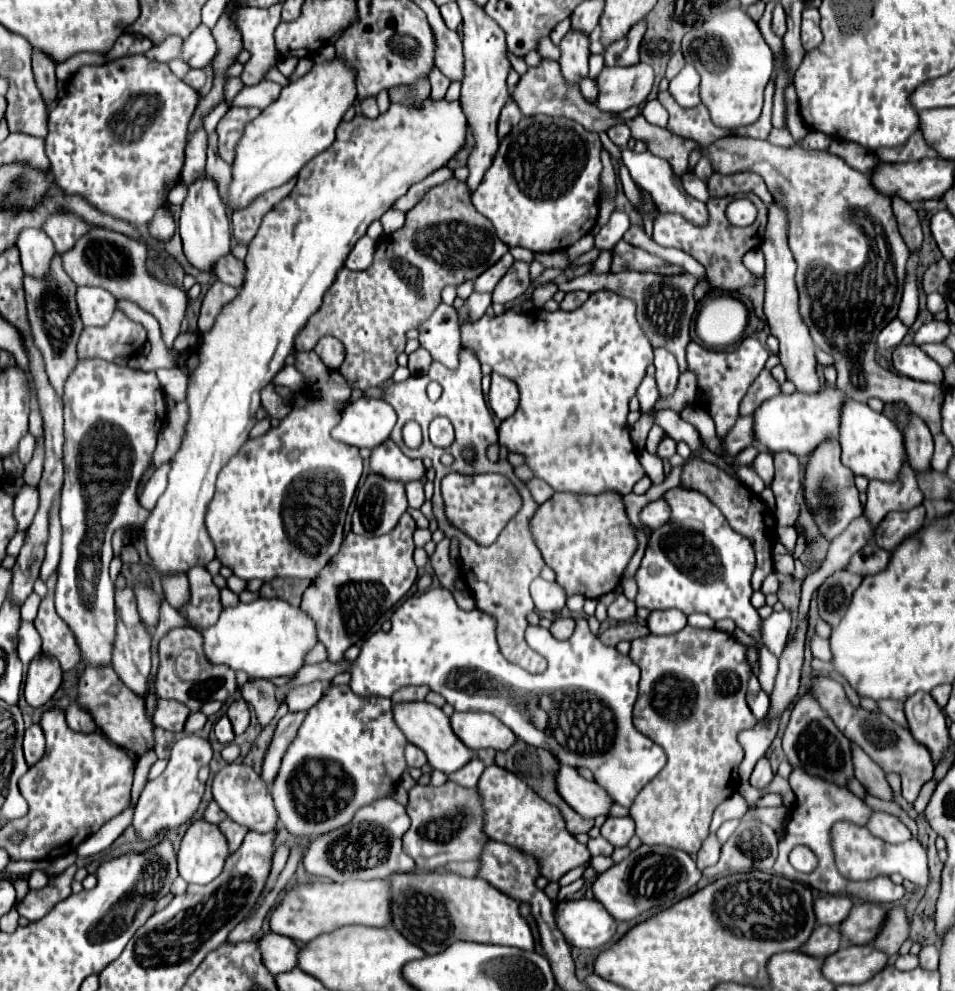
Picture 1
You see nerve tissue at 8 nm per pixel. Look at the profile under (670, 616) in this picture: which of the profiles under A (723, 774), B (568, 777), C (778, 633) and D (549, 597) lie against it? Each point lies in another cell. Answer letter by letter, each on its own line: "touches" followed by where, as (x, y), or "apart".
A: touches (671, 633)
B: apart
C: apart
D: apart

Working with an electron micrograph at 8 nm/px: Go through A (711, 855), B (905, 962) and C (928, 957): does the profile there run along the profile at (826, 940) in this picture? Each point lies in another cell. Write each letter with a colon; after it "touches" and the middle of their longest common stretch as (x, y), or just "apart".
A: apart
B: apart
C: apart

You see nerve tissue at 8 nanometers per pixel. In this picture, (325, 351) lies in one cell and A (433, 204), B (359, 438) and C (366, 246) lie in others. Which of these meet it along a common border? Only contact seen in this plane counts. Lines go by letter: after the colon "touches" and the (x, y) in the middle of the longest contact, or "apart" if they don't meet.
A: touches (335, 338)
B: apart
C: apart

